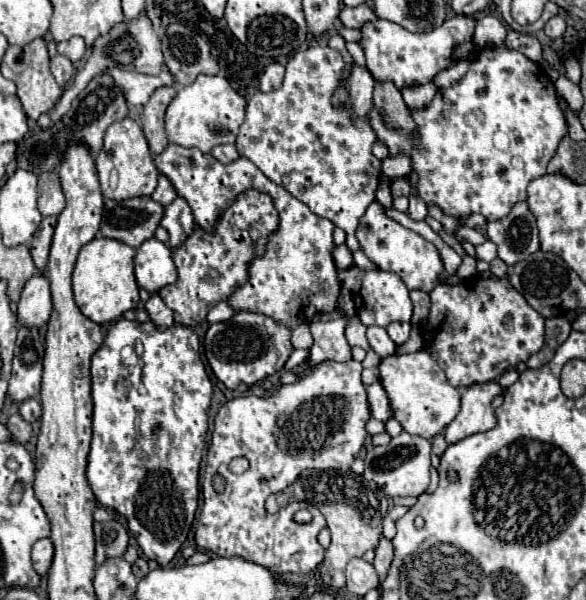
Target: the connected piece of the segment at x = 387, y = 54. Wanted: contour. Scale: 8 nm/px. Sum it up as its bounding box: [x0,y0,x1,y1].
[361,16,475,88]

